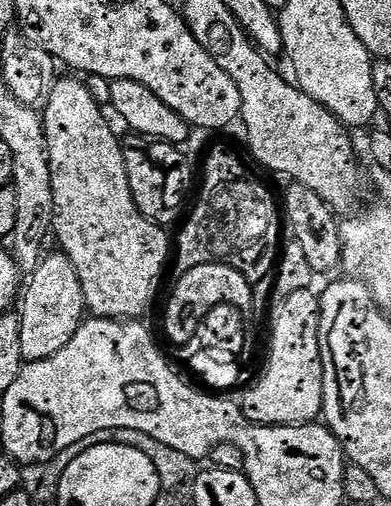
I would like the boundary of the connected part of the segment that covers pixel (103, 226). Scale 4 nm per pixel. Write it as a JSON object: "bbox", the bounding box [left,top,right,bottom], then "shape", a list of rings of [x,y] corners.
{"bbox":[41,78,173,321],"shape":[[[60,78],[50,88],[41,111],[47,156],[53,177],[53,205],[55,206],[54,238],[59,238],[62,254],[77,269],[81,281],[83,301],[92,316],[101,319],[135,321],[151,307],[159,295],[159,282],[163,270],[169,267],[173,243],[167,240],[162,226],[146,219],[137,209],[133,193],[129,189],[127,166],[123,156],[124,144],[119,143],[113,128],[107,124],[103,111],[91,91],[75,79]]]}

